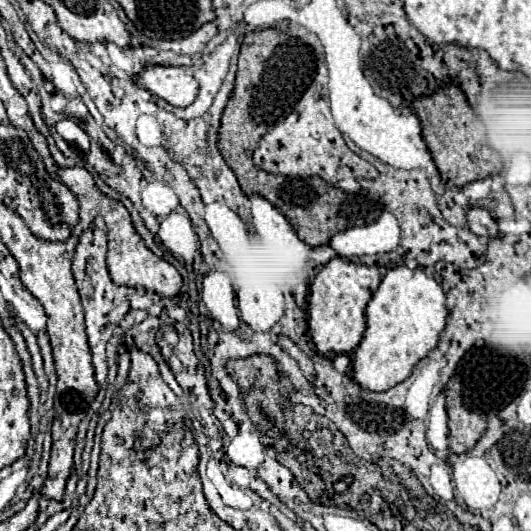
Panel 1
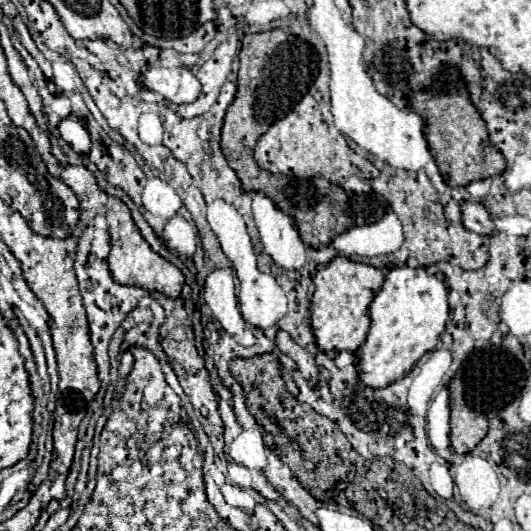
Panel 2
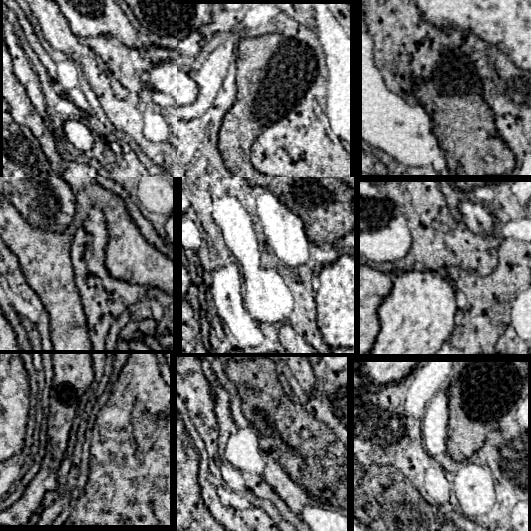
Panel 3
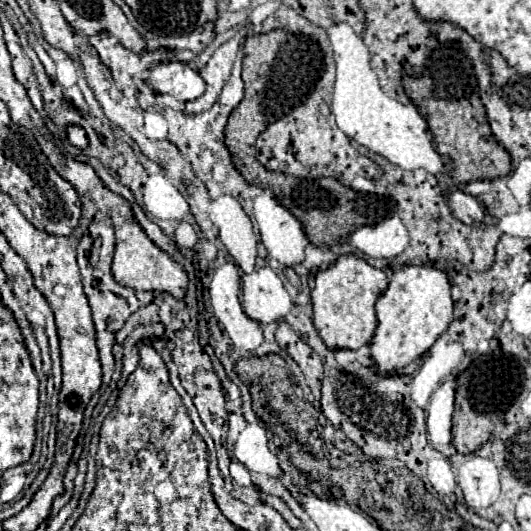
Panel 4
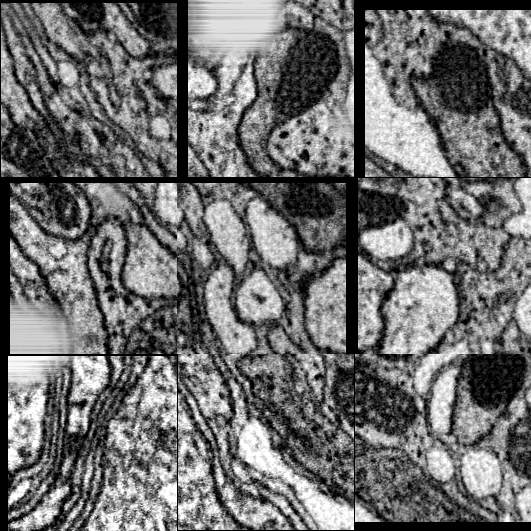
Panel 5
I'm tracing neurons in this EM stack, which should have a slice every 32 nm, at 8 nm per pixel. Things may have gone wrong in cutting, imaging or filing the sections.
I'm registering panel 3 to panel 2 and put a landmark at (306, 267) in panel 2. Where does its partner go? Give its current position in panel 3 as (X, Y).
(310, 265)

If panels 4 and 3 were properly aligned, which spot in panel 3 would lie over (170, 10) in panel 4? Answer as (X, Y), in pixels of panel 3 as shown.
(173, 9)

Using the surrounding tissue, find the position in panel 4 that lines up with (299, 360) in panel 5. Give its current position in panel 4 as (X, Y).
(299, 362)

